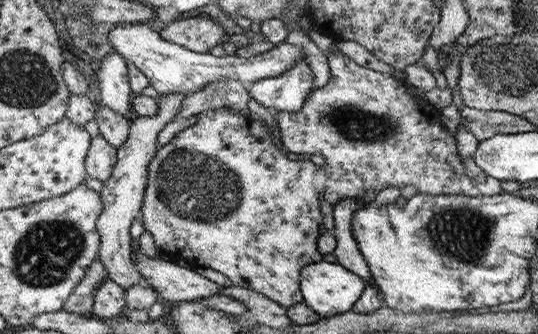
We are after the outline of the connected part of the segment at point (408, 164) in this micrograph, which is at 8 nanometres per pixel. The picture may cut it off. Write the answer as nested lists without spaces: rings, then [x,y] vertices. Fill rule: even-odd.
[[[333,39],[335,41],[332,42],[330,52],[327,54],[330,81],[322,87],[314,88],[298,113],[269,110],[278,122],[281,142],[288,151],[296,154],[322,154],[325,158],[329,177],[324,188],[324,198],[329,204],[335,205],[346,198],[361,198],[366,191],[379,192],[386,186],[397,186],[400,189],[405,186],[415,186],[418,193],[431,195],[483,196],[464,174],[466,170],[464,164],[460,162],[454,138],[450,138],[452,142],[448,150],[446,148],[440,150],[440,144],[436,144],[436,133],[438,136],[450,136],[450,134],[440,122],[438,110],[434,112],[430,110],[432,106],[426,102],[425,96],[419,97],[413,92],[408,94],[403,81],[393,78],[388,73],[370,70],[352,62],[348,56],[340,52],[336,44],[340,41]],[[456,168],[462,168],[462,174],[456,174]]]

